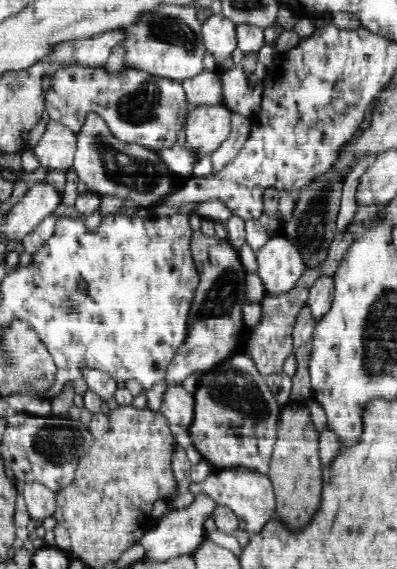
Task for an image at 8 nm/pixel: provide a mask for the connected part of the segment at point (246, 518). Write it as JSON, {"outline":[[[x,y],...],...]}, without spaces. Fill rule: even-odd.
{"outline":[[[249,468],[216,470],[202,482],[191,482],[188,490],[194,495],[208,494],[217,504],[229,507],[239,519],[239,529],[250,535],[262,531],[263,525],[275,517],[275,491],[270,478]]]}

